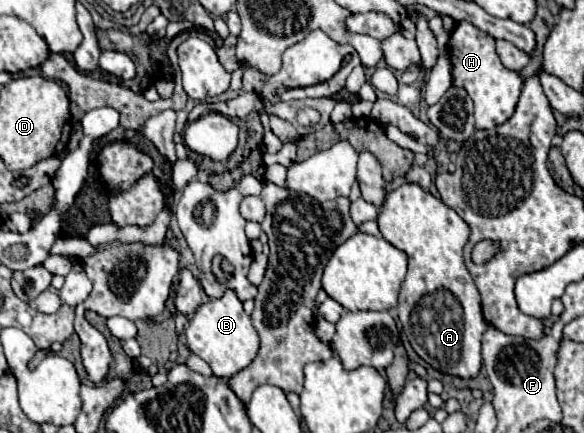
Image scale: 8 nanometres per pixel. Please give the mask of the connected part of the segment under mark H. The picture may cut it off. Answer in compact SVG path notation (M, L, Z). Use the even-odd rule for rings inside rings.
M457 22L451 32L447 50L451 58L453 86L463 88L475 104L475 126L481 130L507 122L507 118L511 118L511 114L515 112L515 102L519 100L523 76L521 72L509 70L501 64L495 52L495 38L473 26L471 22Z

